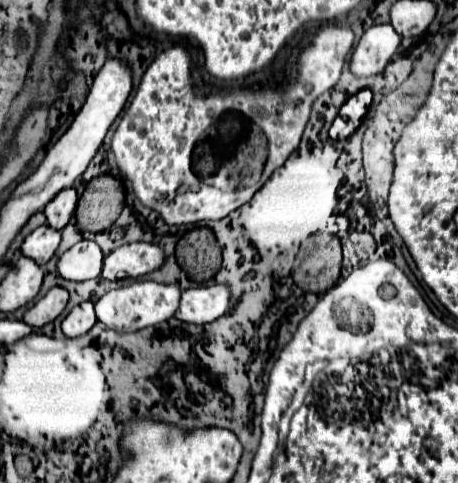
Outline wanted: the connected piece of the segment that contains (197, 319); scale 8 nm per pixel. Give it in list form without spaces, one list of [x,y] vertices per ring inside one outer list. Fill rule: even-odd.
[[[222,284],[190,288],[182,292],[176,318],[188,324],[202,326],[202,324],[214,322],[220,316],[224,316],[228,302],[230,302],[230,290]]]

